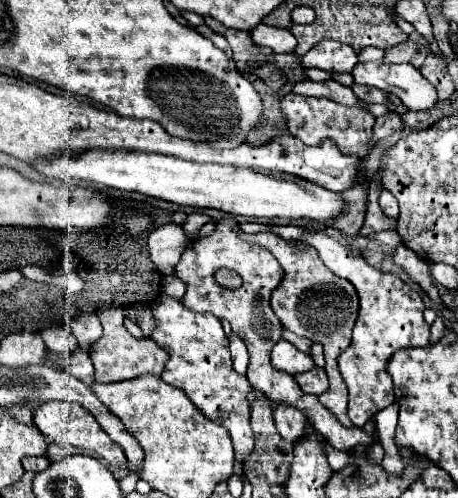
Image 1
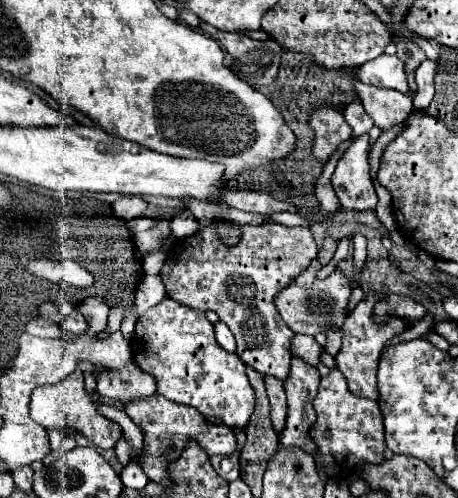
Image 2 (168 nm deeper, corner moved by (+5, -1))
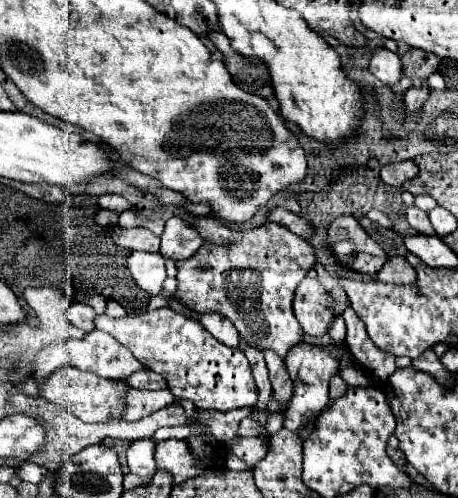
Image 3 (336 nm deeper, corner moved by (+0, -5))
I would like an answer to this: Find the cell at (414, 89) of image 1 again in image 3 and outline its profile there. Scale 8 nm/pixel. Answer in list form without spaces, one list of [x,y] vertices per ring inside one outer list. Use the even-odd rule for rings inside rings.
[[[379,46],[369,58],[369,72],[385,84],[395,84],[401,78],[401,60],[395,52]]]

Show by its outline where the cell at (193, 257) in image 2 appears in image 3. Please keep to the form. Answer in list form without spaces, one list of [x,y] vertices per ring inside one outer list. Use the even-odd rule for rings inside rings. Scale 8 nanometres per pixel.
[[[185,216],[185,220],[195,230],[199,230],[199,236],[205,240],[205,246],[201,246],[191,258],[177,262],[179,286],[177,286],[175,298],[179,300],[179,304],[193,312],[217,312],[221,316],[227,316],[247,344],[259,350],[269,348],[277,352],[281,358],[285,358],[287,352],[303,340],[303,334],[301,334],[303,330],[297,318],[293,316],[291,302],[293,302],[295,288],[315,264],[313,248],[303,238],[299,238],[297,234],[289,232],[285,226],[275,222],[269,222],[251,230],[233,230],[213,222],[211,218]]]

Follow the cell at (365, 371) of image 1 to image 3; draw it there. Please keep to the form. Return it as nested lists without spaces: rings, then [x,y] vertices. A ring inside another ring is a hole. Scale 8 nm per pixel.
[[[347,308],[347,312],[343,312],[341,316],[347,326],[345,344],[349,346],[357,364],[361,364],[361,368],[369,370],[369,374],[375,376],[377,380],[387,382],[389,374],[393,374],[393,370],[397,368],[393,354],[385,354],[367,338],[365,324],[359,320],[359,316],[351,308]]]

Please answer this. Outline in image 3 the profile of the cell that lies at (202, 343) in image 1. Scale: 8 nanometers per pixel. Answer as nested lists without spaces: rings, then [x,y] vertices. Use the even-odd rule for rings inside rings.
[[[157,308],[123,318],[101,314],[95,318],[95,326],[127,346],[145,368],[161,374],[175,398],[189,398],[201,410],[219,412],[257,404],[257,386],[245,354],[239,348],[229,348],[217,342],[193,318],[177,314],[171,308]]]

